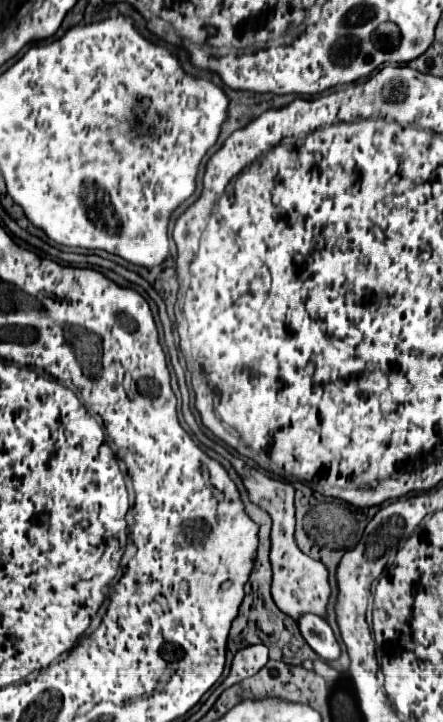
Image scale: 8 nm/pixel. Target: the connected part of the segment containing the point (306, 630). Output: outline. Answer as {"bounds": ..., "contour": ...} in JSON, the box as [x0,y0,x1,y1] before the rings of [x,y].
{"bounds":[298,614,340,662],"contour":[[[308,614],[302,616],[298,620],[300,632],[304,636],[304,640],[312,646],[312,650],[326,662],[338,660],[340,658],[340,644],[332,632],[332,628],[328,626],[328,622],[320,616]]]}

